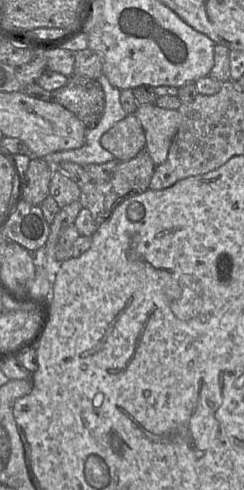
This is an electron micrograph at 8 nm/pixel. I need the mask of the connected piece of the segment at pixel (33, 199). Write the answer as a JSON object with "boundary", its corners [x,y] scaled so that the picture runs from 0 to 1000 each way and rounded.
{"boundary":[[[127,322],[94,363],[94,408],[164,420],[205,398],[205,371],[225,341],[176,322]]]}

